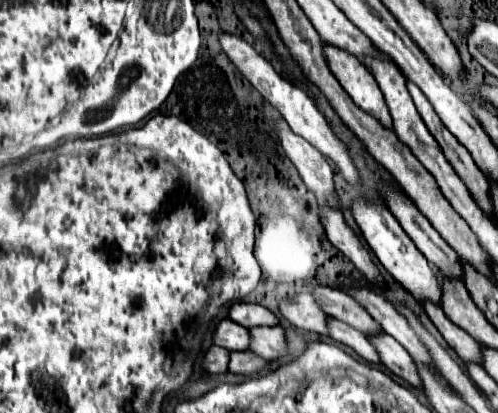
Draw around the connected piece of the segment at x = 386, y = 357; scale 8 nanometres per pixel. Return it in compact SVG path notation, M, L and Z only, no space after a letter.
M379 332L379 334L375 334L375 336L367 336L367 340L369 340L371 346L377 350L381 362L383 362L393 374L397 374L399 378L407 380L411 386L421 388L419 376L417 376L417 372L415 372L415 362L413 362L413 358L409 356L409 352L407 352L395 338L391 338L391 336L385 334L385 332Z

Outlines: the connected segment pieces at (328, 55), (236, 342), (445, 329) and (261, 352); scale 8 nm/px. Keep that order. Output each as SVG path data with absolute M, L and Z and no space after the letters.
M323 42L323 54L329 70L337 76L343 90L351 96L351 100L365 112L369 112L383 128L393 130L393 122L389 116L389 108L385 98L375 84L375 78L367 68L363 68L361 60L337 46Z
M221 320L219 326L213 330L213 344L227 348L227 350L247 350L247 328L235 324L233 320Z
M431 300L423 302L423 308L427 312L427 316L431 318L431 322L437 326L437 330L443 334L443 338L447 340L447 344L465 360L475 360L479 362L479 348L475 348L475 340L471 340L471 336L467 332L463 332L463 328L459 328L457 324L453 324L443 308Z
M257 326L249 328L251 344L249 350L265 360L281 358L287 352L285 344L285 330L281 326Z

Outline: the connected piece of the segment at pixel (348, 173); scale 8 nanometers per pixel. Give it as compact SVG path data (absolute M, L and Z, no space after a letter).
M221 34L221 46L225 50L225 54L231 58L231 62L241 70L241 74L253 84L253 88L259 90L259 94L271 102L281 114L283 118L287 120L287 124L291 126L291 130L299 136L303 136L311 146L315 146L321 154L329 156L331 160L335 160L335 164L341 168L343 176L347 182L355 184L359 178L357 178L357 172L355 172L355 166L351 164L351 158L345 154L345 148L343 144L333 136L331 128L327 126L325 118L319 114L319 110L315 108L315 102L301 90L297 88L295 84L291 84L289 80L285 80L261 54L257 54L245 40L237 38L237 36L231 36L231 34Z

